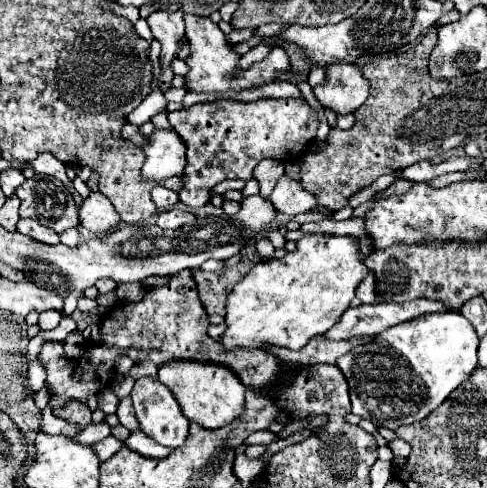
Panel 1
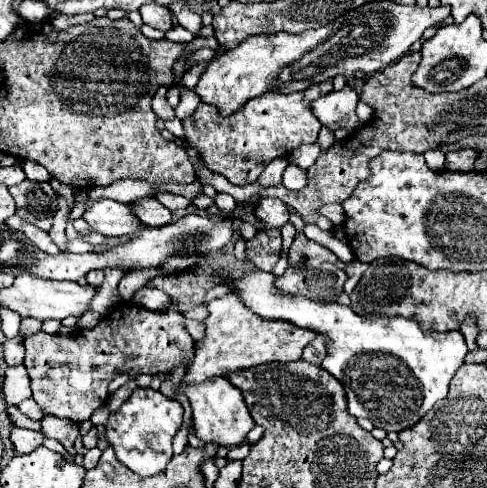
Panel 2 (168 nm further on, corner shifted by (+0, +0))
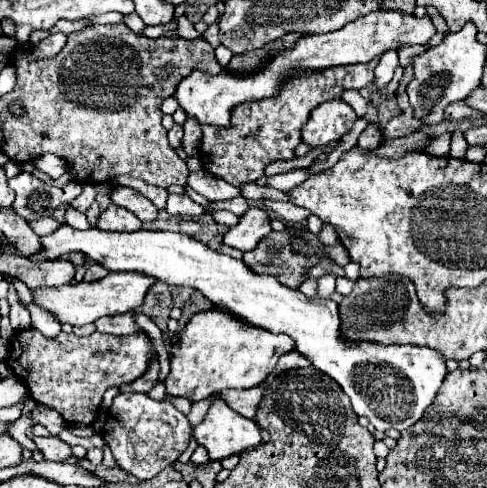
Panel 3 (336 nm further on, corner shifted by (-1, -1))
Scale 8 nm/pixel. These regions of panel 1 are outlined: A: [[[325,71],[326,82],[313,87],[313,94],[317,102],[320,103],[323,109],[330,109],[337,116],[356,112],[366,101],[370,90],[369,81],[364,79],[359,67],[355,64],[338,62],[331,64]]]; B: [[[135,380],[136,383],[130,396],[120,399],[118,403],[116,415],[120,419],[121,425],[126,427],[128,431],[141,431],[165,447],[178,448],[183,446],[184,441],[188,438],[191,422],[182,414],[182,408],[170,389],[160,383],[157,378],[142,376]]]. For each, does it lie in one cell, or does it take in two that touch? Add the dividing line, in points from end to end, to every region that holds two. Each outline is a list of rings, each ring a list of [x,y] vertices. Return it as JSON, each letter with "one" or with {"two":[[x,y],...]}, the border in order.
{"A":"one","B":{"two":[[130,396],[134,413],[139,429]]}}

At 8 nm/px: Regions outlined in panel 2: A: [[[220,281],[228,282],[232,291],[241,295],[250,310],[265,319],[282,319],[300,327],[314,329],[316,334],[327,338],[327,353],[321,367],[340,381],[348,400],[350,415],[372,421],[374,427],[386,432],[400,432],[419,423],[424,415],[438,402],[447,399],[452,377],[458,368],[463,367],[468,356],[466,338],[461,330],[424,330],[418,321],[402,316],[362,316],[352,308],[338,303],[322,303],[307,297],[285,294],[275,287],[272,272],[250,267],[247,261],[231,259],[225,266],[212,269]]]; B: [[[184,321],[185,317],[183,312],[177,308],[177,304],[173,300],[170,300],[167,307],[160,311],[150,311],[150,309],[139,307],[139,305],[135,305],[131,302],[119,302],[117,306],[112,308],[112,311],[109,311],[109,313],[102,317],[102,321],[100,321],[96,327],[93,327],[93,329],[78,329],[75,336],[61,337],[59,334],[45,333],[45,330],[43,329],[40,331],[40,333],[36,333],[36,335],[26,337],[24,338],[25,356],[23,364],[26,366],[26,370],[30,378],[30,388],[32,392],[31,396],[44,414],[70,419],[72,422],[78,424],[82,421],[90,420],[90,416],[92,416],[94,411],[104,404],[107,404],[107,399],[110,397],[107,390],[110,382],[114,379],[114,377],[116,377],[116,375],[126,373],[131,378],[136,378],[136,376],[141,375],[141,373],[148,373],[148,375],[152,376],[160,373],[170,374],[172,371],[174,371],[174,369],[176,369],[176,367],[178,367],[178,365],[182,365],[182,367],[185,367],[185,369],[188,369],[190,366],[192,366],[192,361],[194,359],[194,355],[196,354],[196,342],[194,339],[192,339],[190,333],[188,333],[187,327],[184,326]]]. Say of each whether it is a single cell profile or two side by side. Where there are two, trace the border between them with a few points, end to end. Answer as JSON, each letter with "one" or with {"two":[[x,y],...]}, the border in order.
{"A":"one","B":"one"}

